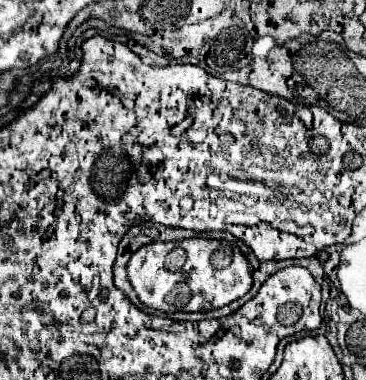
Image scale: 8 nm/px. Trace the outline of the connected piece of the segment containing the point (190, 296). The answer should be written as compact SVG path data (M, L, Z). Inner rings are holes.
M205 238L141 246L127 264L127 278L137 298L161 314L209 312L245 296L253 284L247 260L235 244Z

